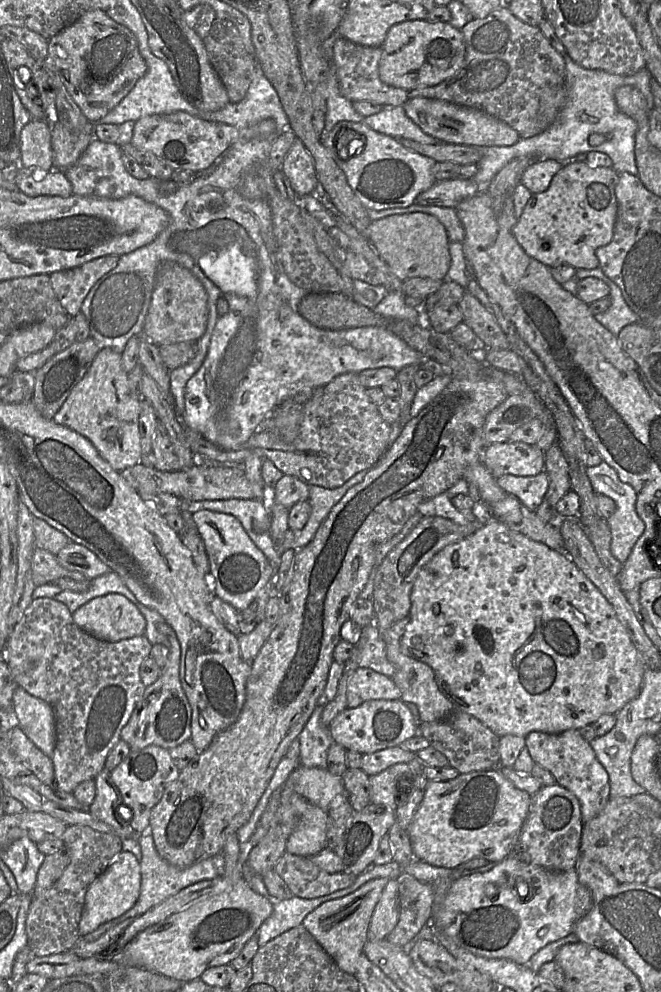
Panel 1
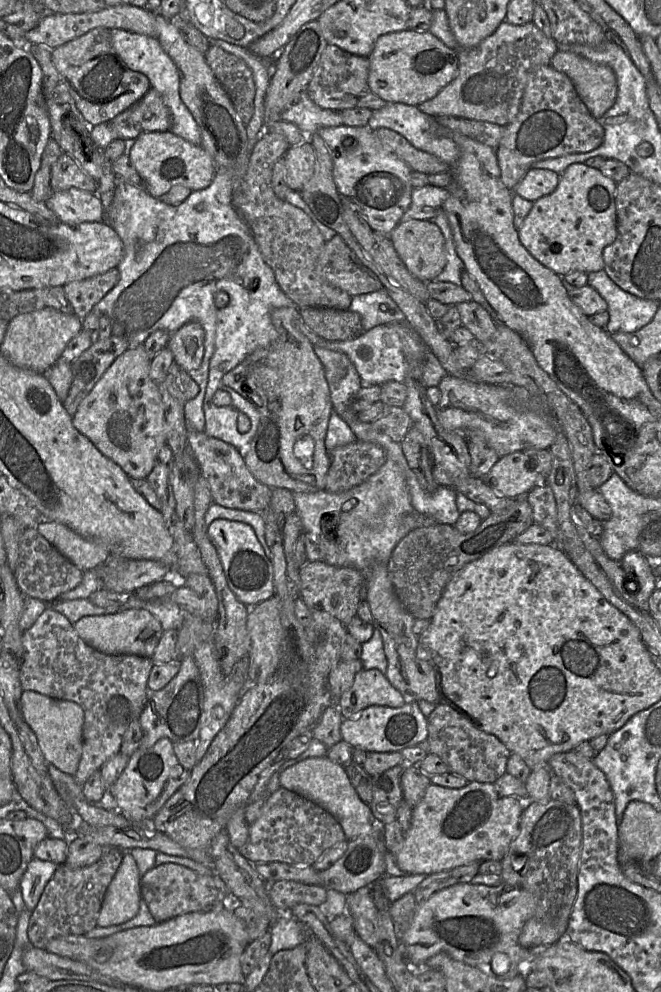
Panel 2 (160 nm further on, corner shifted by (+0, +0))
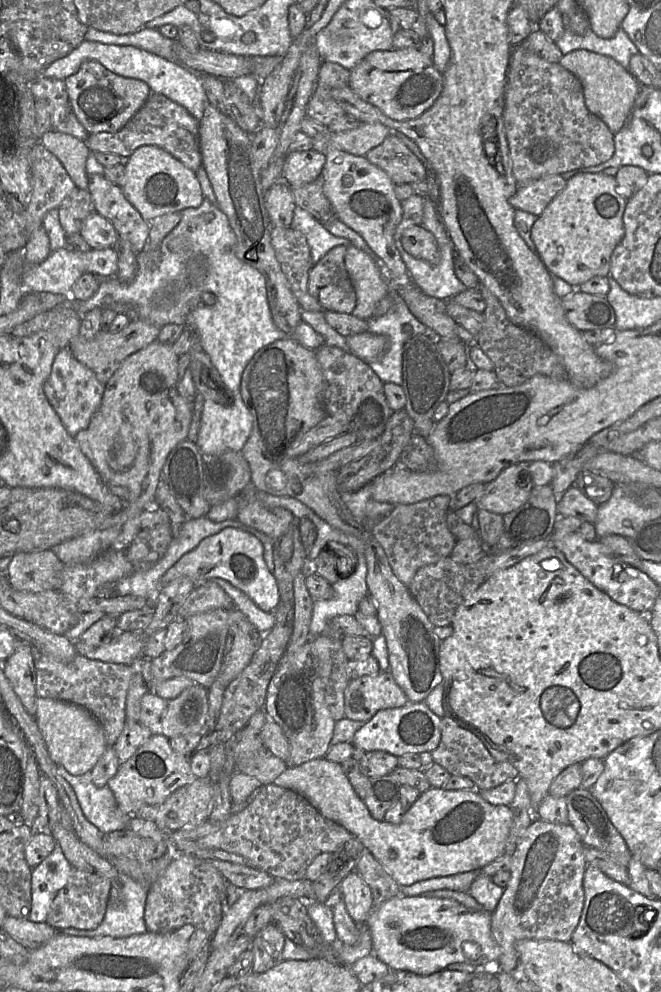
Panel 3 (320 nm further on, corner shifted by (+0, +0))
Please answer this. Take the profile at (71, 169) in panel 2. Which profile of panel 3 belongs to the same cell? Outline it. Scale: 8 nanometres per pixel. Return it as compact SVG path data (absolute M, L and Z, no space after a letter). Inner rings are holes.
M76 189L58 208L60 223L66 235L80 234L87 216L95 212L95 205L88 189Z

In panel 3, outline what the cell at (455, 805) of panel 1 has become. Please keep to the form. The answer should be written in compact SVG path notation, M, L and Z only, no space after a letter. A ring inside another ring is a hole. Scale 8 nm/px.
M325 757L310 760L299 766L287 766L273 784L300 794L324 818L341 825L359 839L400 887L434 877L479 871L505 854L513 822L513 813L509 806L490 804L478 791L444 790L433 787L420 794L411 808L404 813L399 824L377 821L371 817L364 802L353 790L341 764L329 761Z

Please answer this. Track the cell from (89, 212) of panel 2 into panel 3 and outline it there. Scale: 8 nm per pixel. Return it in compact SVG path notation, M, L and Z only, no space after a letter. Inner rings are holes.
M96 211L86 217L80 235L93 249L115 248L119 240L112 223Z

